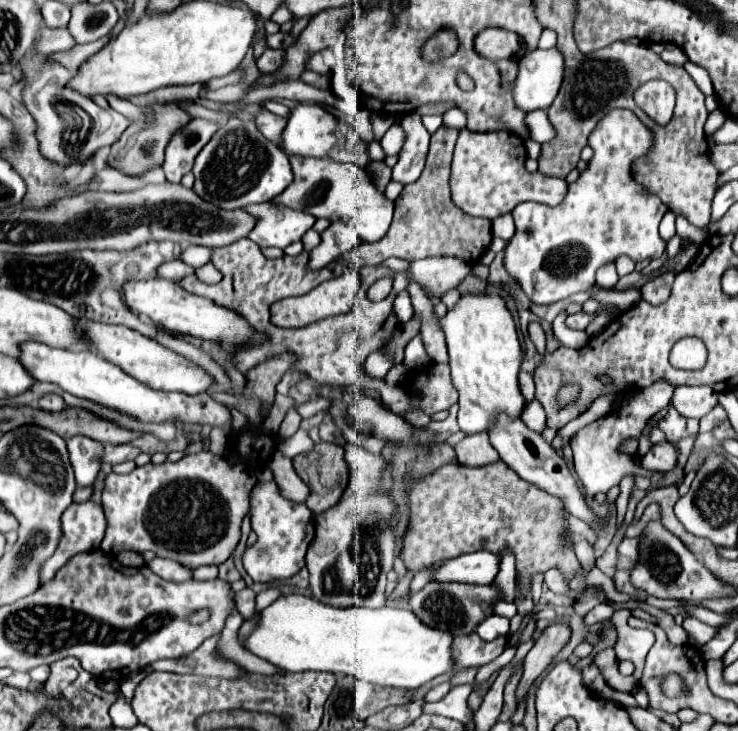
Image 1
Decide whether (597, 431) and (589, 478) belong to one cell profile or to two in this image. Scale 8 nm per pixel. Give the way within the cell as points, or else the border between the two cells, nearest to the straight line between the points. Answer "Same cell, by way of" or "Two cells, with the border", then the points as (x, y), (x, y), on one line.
Same cell, by way of (595, 455)

